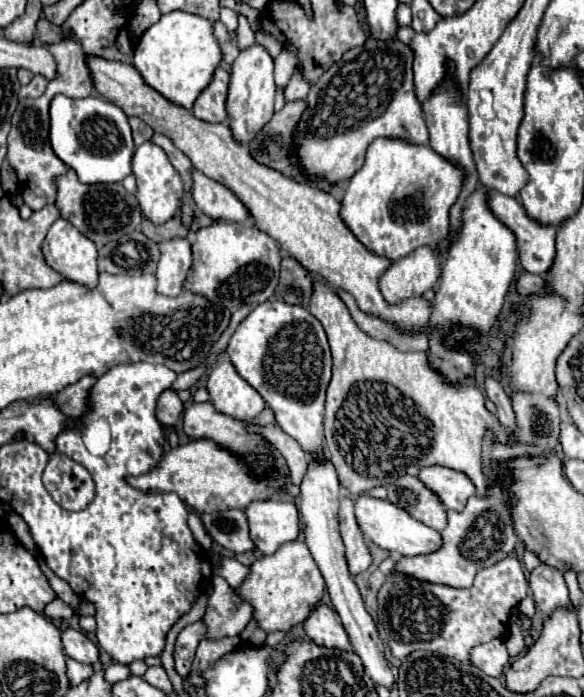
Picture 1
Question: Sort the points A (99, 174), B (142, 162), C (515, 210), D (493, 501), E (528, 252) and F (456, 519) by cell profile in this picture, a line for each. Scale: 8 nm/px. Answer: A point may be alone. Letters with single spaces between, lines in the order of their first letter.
A
B
C E
D F

